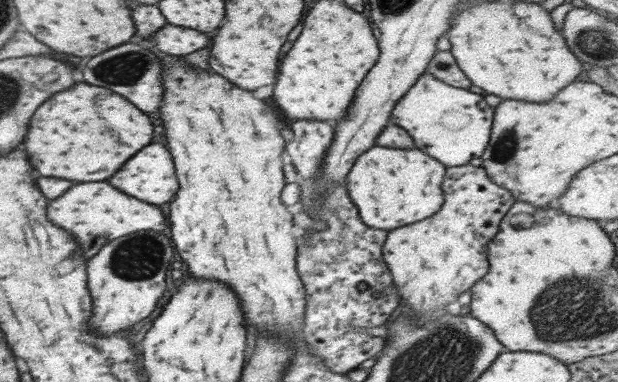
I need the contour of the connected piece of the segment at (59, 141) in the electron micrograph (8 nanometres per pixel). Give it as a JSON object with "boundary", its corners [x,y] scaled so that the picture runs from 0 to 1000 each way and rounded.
{"boundary":[[[121,215],[108,236],[99,236],[76,257],[57,288],[47,314],[37,393],[44,403],[44,419],[50,424],[50,440],[63,461],[86,461],[112,476],[163,476],[176,466],[209,408],[244,372],[244,335],[248,330],[241,309],[193,246],[183,246],[180,236],[167,236],[160,225],[144,225],[138,215]]]}

